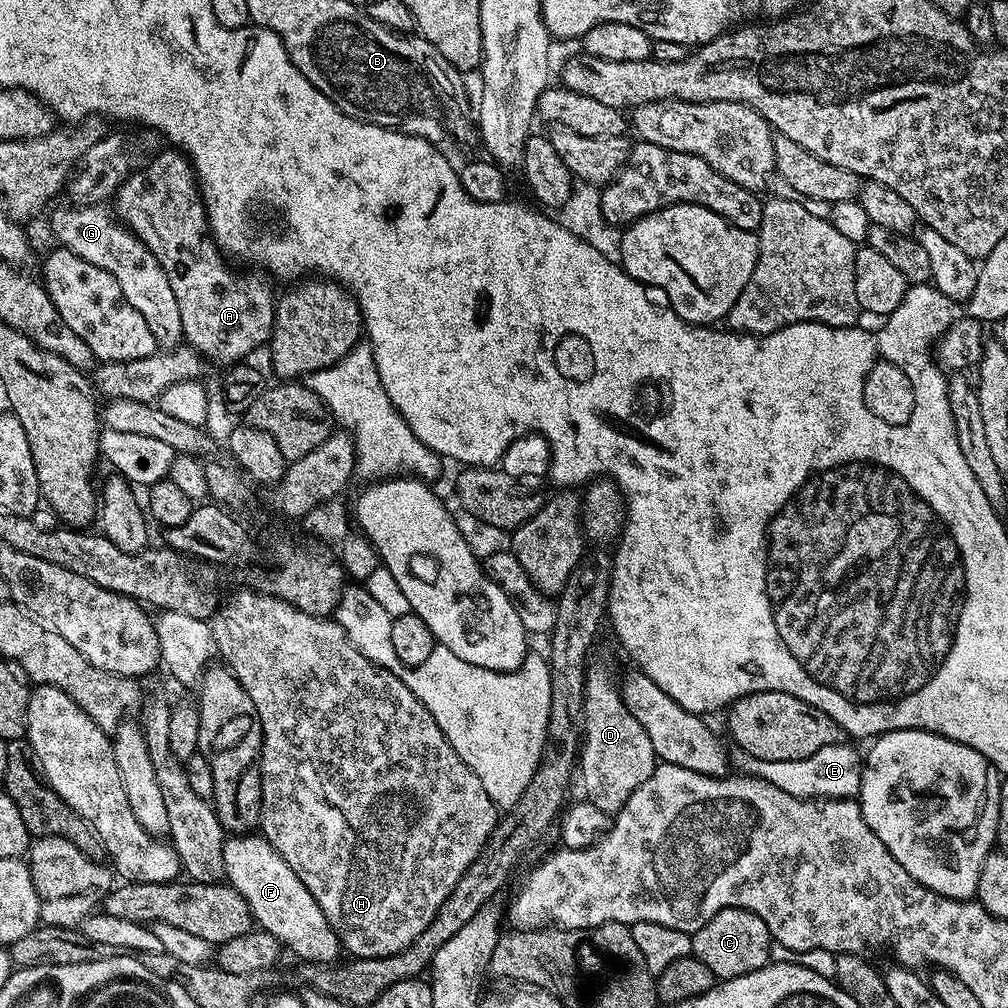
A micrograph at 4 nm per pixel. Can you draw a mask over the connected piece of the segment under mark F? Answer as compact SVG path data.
M232 834L224 842L224 880L231 884L242 898L246 898L246 906L250 906L252 919L263 931L274 934L278 942L285 949L288 948L297 956L301 962L313 964L335 964L341 959L342 945L336 932L326 922L326 914L314 902L310 890L302 886L302 878L290 870L290 866L274 850L274 846L269 840L265 840L260 834Z

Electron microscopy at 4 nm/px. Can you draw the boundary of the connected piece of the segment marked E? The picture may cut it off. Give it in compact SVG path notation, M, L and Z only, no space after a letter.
M848 742L822 746L818 754L810 754L810 758L802 758L794 762L766 762L753 756L743 754L735 757L737 769L745 773L759 776L761 780L770 782L791 796L799 796L801 800L827 798L830 800L850 800L859 797L862 782L862 756L848 745Z

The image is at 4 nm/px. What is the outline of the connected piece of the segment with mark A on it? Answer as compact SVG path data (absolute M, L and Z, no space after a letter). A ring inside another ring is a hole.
M161 150L147 166L130 174L114 197L114 215L148 247L150 254L154 254L154 258L158 258L165 268L166 278L170 278L170 290L174 290L174 298L178 298L178 310L182 313L184 340L205 361L212 363L213 360L216 364L231 366L251 357L248 355L255 348L263 349L272 339L277 301L277 297L272 296L273 281L256 270L245 271L248 273L236 280L232 273L233 265L212 239L204 199L200 197L200 185L196 183L196 172L192 169L192 161L183 152Z

